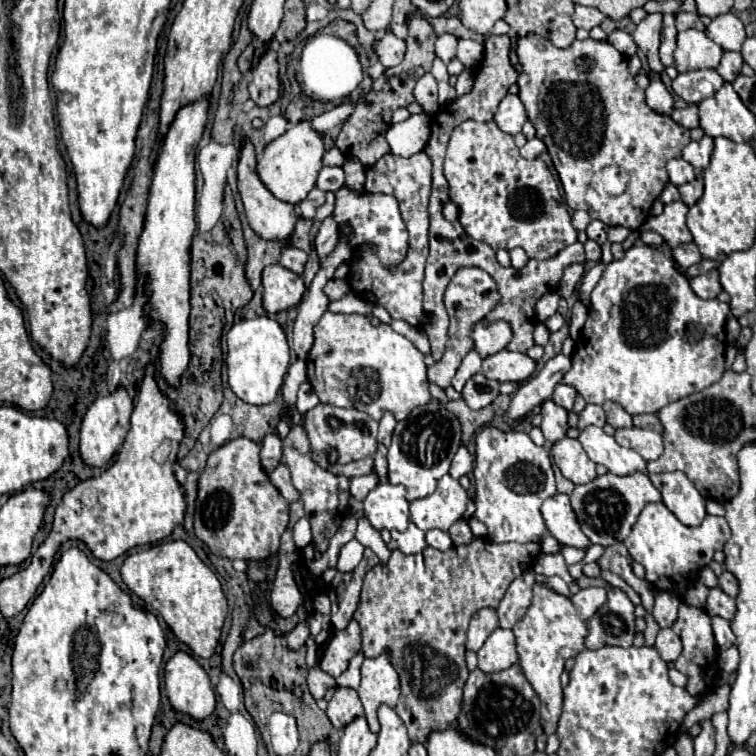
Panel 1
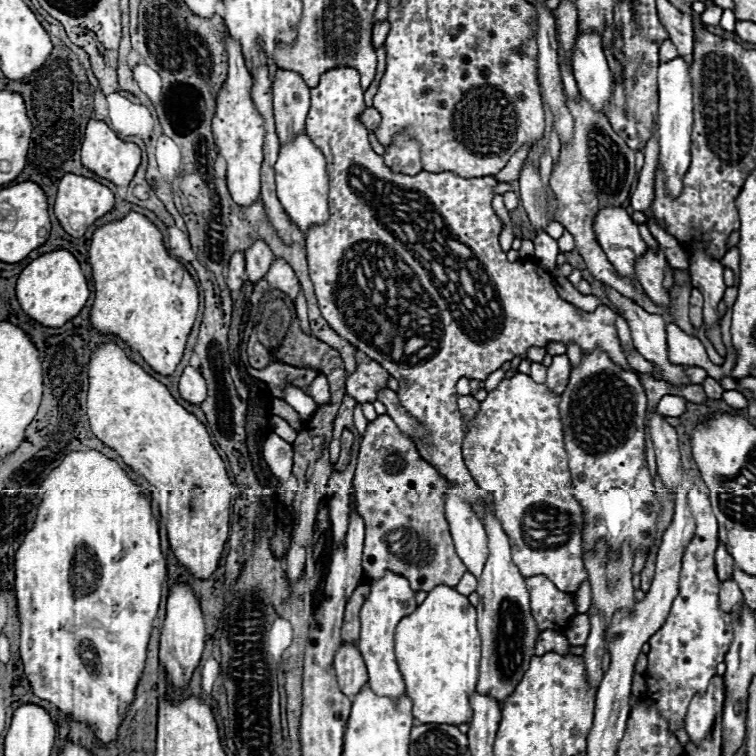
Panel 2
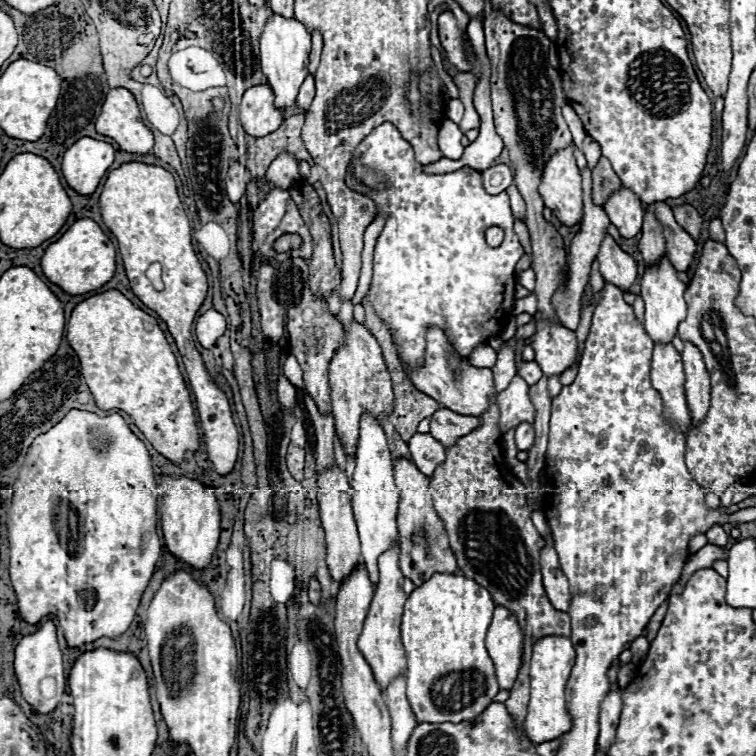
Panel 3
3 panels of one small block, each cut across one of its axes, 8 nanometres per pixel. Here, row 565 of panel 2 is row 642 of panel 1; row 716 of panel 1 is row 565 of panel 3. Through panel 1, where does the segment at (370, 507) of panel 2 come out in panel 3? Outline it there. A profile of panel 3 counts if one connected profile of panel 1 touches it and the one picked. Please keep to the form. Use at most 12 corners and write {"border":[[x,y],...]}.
{"border":[[394,462],[400,570],[416,586],[458,572],[428,478]]}

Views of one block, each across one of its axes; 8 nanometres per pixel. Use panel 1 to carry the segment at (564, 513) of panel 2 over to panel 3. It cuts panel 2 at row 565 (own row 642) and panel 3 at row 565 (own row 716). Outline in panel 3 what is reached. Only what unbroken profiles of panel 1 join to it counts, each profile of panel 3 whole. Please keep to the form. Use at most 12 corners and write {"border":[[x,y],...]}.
{"border":[[552,545],[540,552],[544,590],[560,612],[570,608],[570,586]]}

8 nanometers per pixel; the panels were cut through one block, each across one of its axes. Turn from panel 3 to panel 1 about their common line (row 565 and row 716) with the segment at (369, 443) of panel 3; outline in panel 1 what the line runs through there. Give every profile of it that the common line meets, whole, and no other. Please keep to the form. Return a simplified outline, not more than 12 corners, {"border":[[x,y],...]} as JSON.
{"border":[[386,654],[362,664],[362,700],[370,732],[378,732],[380,704],[394,708],[398,674]]}

